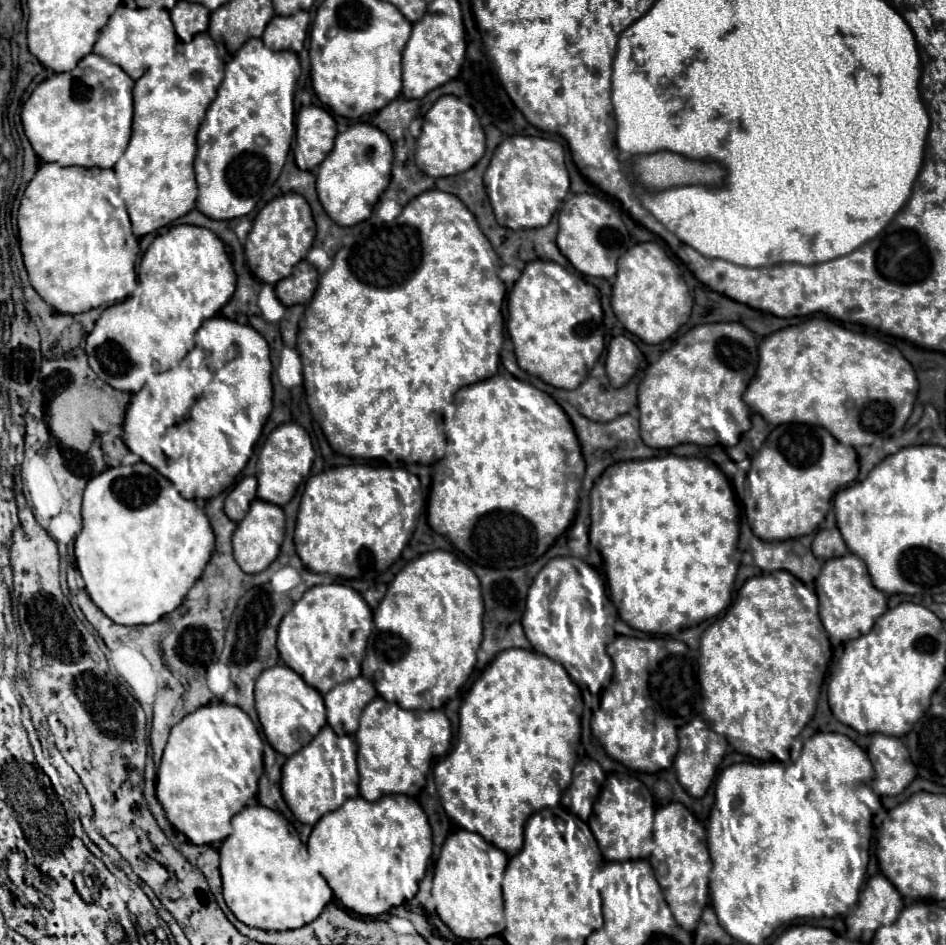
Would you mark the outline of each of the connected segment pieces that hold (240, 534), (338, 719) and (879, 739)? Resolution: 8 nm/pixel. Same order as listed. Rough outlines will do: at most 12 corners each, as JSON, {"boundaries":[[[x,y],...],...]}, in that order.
{"boundaries":[[[254,499],[232,535],[244,573],[260,573],[284,541],[282,507]],[[356,677],[324,695],[336,735],[354,735],[362,709],[376,697]],[[874,733],[870,787],[894,797],[916,777],[906,745]]]}

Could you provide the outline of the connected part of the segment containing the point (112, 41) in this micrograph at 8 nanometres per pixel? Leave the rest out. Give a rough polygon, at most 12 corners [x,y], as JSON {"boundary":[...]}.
{"boundary":[[120,5],[94,53],[136,81],[146,35],[176,35],[168,11]]}

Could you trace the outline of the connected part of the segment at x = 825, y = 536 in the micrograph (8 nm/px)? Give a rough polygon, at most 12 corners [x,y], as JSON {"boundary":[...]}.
{"boundary":[[820,529],[812,553],[820,559],[846,555],[838,529]]}

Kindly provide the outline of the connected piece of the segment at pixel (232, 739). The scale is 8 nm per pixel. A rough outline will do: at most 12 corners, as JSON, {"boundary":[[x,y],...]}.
{"boundary":[[212,703],[172,727],[156,797],[194,845],[256,797],[262,737]]}

